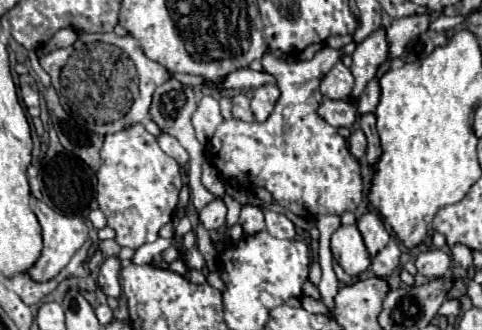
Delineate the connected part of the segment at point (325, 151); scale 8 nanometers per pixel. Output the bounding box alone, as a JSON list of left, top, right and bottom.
[209,47,363,217]

